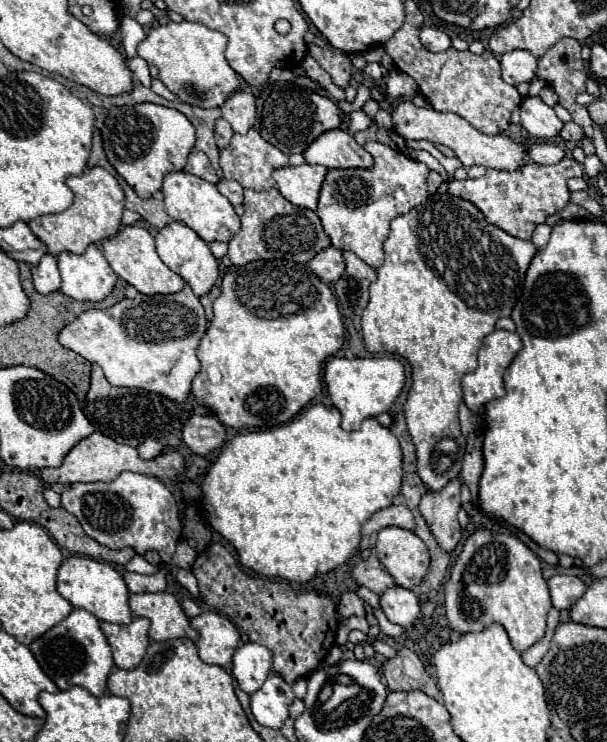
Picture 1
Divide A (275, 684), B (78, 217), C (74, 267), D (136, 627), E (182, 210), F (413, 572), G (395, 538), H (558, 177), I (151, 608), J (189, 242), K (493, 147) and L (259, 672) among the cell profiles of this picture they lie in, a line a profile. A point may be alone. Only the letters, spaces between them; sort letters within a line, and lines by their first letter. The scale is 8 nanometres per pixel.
A
B
C
D
E
F G
H
I
J
K
L

